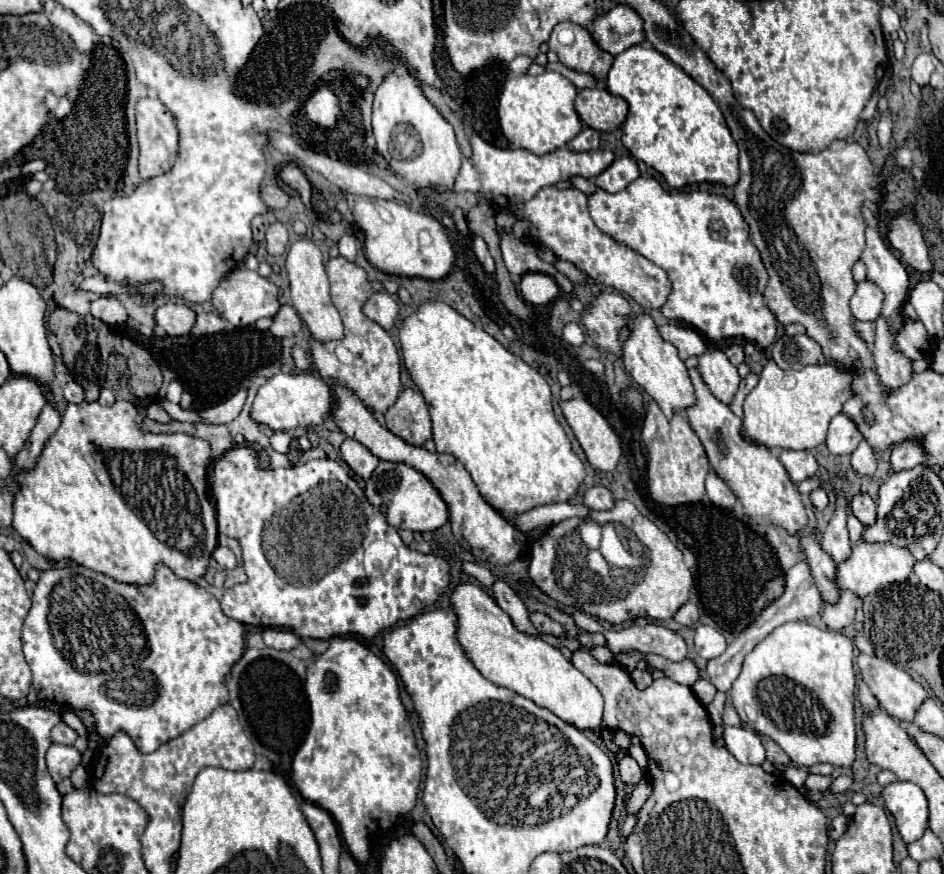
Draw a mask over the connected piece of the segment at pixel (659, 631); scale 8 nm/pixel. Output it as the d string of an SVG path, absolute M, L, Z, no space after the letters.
M598 625L596 629L606 637L606 647L614 655L628 655L628 651L640 651L640 653L654 653L660 657L666 657L670 661L682 661L686 657L686 643L684 639L662 625L632 625L626 629L604 629Z

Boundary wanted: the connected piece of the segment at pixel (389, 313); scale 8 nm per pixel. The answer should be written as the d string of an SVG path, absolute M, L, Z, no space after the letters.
M374 293L364 305L364 313L370 319L374 319L376 323L380 323L384 329L392 329L396 325L400 307L398 307L398 301L392 295Z

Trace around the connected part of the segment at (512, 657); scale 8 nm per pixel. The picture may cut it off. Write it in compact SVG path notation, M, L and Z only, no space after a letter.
M460 581L450 593L450 605L458 617L456 637L468 659L486 679L532 699L536 705L550 709L562 721L576 725L578 729L592 733L602 731L600 721L604 699L600 691L556 647L548 645L540 637L518 631L510 615L500 611L482 585Z

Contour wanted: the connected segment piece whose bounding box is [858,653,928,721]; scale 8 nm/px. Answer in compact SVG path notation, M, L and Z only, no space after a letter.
M860 653L858 655L858 667L860 667L860 673L862 673L862 679L864 683L870 687L870 691L874 693L874 697L880 701L880 705L896 719L904 719L904 721L912 721L914 719L914 713L916 709L920 707L920 703L928 697L926 689L914 681L906 671L902 669L896 669L894 663L886 661L886 659L878 659L876 655L866 655L866 653Z

